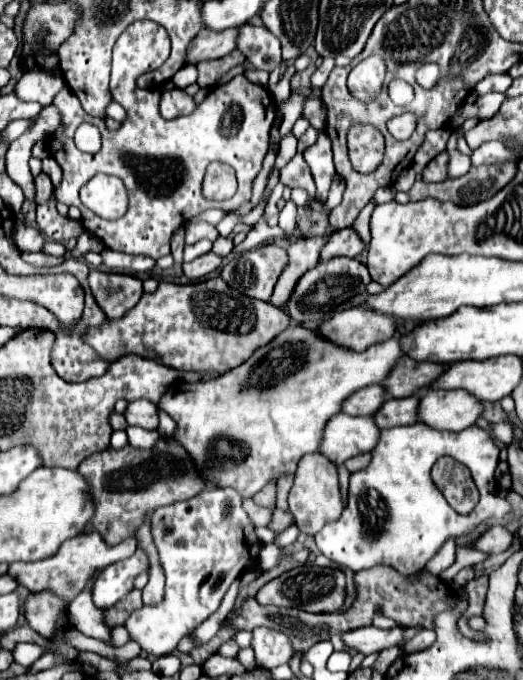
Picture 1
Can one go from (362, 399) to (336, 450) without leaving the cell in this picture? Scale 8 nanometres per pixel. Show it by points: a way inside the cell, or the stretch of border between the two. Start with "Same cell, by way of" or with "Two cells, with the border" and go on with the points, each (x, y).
Two cells, with the border (342, 411), (344, 413), (350, 414), (351, 416), (359, 415), (374, 417)

